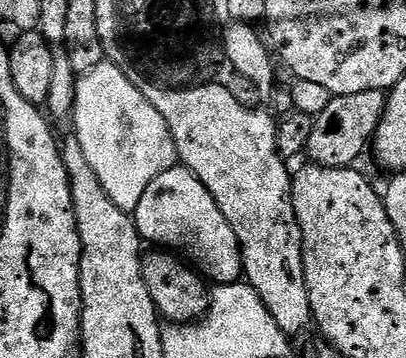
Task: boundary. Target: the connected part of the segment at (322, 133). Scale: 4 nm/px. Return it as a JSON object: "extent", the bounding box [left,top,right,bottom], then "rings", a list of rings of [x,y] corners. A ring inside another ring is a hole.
{"extent":[306,91,387,169],"rings":[[[365,91],[331,98],[330,104],[322,112],[317,112],[312,137],[308,137],[306,155],[309,162],[313,166],[328,169],[353,168],[357,164],[354,162],[365,151],[367,154],[368,148],[374,142],[374,134],[386,108],[386,96],[387,92],[384,91]]]}

